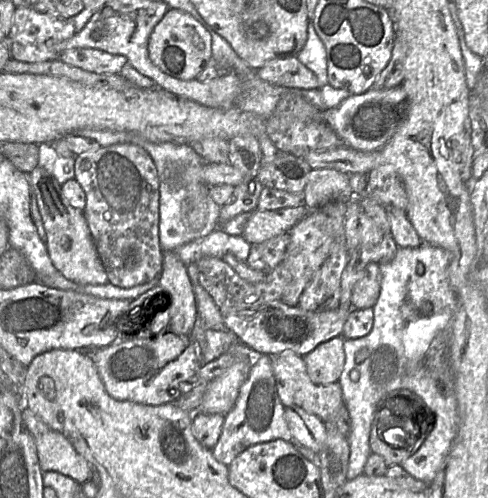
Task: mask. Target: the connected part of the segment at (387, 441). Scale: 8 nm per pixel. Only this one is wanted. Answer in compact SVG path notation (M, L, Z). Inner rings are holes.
M403 388L394 390L377 405L370 431L370 450L381 456L388 467L400 465L419 449L432 427L433 415L418 395Z

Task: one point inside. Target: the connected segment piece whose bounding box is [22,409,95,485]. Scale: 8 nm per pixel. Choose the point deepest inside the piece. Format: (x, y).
(56, 453)

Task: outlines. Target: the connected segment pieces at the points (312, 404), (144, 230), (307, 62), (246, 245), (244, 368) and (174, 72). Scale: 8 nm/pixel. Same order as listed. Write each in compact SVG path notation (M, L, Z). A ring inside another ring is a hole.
M286 350L270 357L276 391L281 404L285 408L300 407L307 413L319 417L324 423L333 422L337 411L344 404L342 390L338 382L328 385L314 384L307 374L303 357L293 351Z
M131 143L101 146L97 151L77 155L74 173L74 178L85 192L83 214L109 283L121 288L132 288L160 276L163 268L163 251L159 242L160 180L155 163L148 152Z
M312 19L308 21L307 40L296 57L315 74L320 87L328 84L326 49L315 32Z
M216 228L210 234L180 246L175 253L187 265L202 257L222 258L227 253L232 253L246 262L250 250L251 244L243 236L229 235L221 228Z
M238 361L222 375L208 382L197 412L226 416L234 407L240 387L247 379L251 367L251 361Z
M169 8L149 36L148 56L155 66L174 78L196 79L198 74L212 62L211 36L189 13Z

